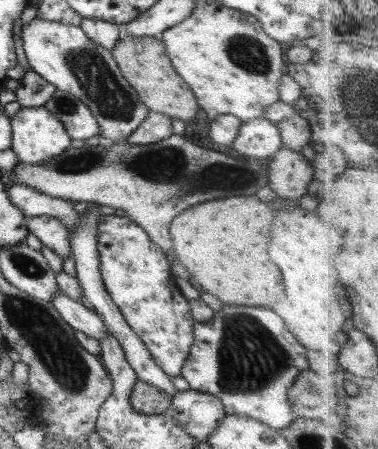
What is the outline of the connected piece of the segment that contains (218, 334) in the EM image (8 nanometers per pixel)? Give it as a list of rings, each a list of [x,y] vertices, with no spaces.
[[[224,304],[208,322],[195,322],[193,331],[193,343],[180,373],[189,383],[191,390],[215,395],[228,415],[255,419],[279,431],[291,425],[296,417],[287,396],[289,386],[302,371],[320,364],[309,354],[308,349],[285,329],[283,319],[279,319],[275,311],[267,307],[235,307]]]

